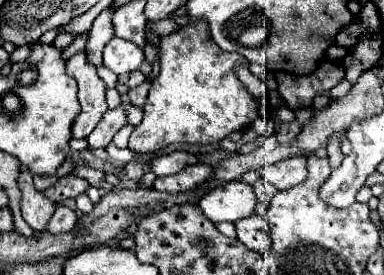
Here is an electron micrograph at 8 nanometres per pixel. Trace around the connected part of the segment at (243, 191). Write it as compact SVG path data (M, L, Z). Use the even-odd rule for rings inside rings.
M230 181L206 193L198 205L204 211L204 215L214 223L220 223L220 221L236 223L244 217L250 217L256 209L256 203L258 203L258 197L252 185L244 181Z

